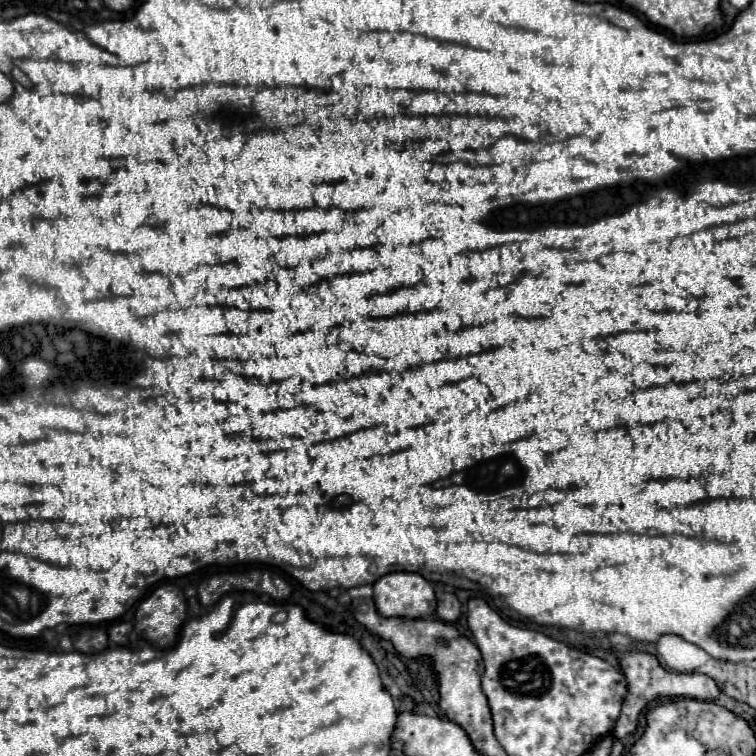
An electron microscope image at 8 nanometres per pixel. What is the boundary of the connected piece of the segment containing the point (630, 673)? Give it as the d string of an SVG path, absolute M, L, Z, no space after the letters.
M642 651L620 653L618 655L618 665L620 665L620 671L624 673L624 677L626 677L628 693L624 697L620 717L618 717L618 721L612 729L612 735L616 739L622 739L622 737L630 735L638 725L638 715L642 713L642 709L660 695L664 695L664 697L694 697L694 699L710 699L710 701L720 697L720 689L718 689L718 685L712 677L708 677L704 673L674 673L674 671L668 671L658 663L656 655L650 655L650 653L642 653Z

